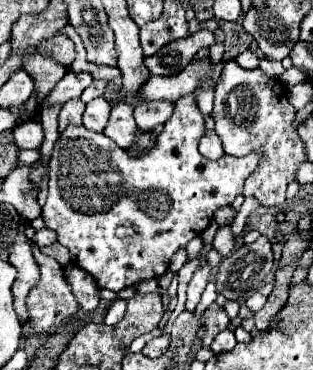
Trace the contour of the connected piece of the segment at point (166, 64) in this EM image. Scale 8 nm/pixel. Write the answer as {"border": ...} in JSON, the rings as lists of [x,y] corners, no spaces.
{"border":[[[199,30],[187,38],[179,38],[177,42],[169,42],[169,46],[163,46],[157,54],[145,58],[145,66],[151,74],[157,74],[157,76],[177,74],[195,58],[195,54],[201,48],[211,46],[211,44],[215,44],[213,32]]]}

